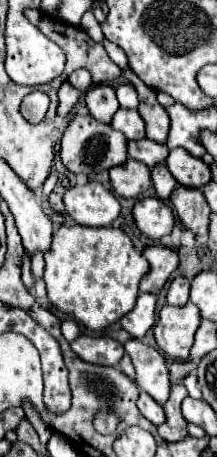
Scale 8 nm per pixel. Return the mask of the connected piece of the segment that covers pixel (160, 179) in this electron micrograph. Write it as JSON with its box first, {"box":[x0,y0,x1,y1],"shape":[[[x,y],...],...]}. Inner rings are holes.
{"box":[151,163,177,199],"shape":[[[163,163],[163,165],[155,165],[155,167],[151,169],[151,181],[153,181],[153,187],[155,187],[155,191],[157,191],[157,195],[159,195],[161,199],[169,199],[171,191],[173,191],[175,185],[177,185],[175,177],[169,173],[169,169],[167,169],[165,163]]]}

